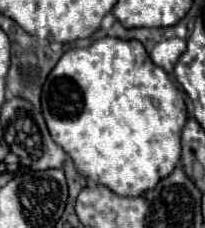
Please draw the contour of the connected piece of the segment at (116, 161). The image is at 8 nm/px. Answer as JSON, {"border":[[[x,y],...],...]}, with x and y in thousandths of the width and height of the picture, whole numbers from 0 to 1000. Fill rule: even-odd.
{"border":[[[498,162],[420,215],[332,215],[205,382],[205,496],[254,610],[351,689],[380,750],[605,864],[663,864],[820,776],[878,697],[907,461],[829,329],[741,276],[663,171]]]}

